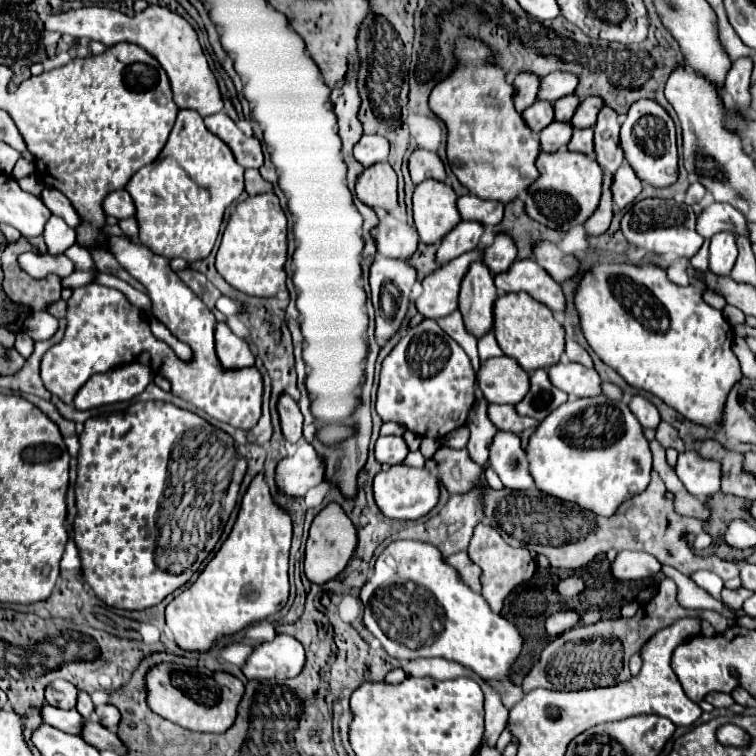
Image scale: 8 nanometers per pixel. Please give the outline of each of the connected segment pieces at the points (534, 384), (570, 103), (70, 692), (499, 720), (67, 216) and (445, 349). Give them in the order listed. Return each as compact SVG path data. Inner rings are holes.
M536 369L530 377L530 391L520 403L516 403L516 411L536 421L544 421L544 417L548 417L558 405L566 403L566 399L568 395L550 383L548 373L544 369Z
M576 95L560 97L560 99L554 103L554 115L556 115L556 121L570 121L578 105L580 105L580 99L578 99Z
M54 681L46 689L46 703L58 709L74 709L78 689L68 681Z
M474 675L474 681L484 691L484 745L496 745L496 741L508 721L508 709L502 705L502 699L494 687L490 687L484 679L480 679L476 675Z
M44 187L44 191L42 191L42 201L44 201L44 205L54 213L54 215L58 215L58 217L62 217L70 227L80 227L82 225L82 217L78 215L78 211L72 207L72 203L70 203L70 199L64 195L64 193L60 193L58 189L54 189L54 187Z
M424 319L420 325L410 329L406 337L400 339L400 343L390 351L390 355L382 361L380 371L380 385L376 395L376 411L382 417L382 421L394 421L406 427L408 431L420 435L420 437L432 437L432 439L444 439L450 431L462 427L466 423L466 417L470 413L470 407L474 405L474 369L470 365L470 359L466 353L462 353L460 345L456 341L450 341L442 329L438 329L438 323L432 319Z

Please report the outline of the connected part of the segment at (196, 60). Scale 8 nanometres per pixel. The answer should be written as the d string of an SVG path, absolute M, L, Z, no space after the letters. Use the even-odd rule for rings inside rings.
M148 5L144 11L136 13L134 17L126 17L124 13L114 11L114 9L106 9L106 7L82 7L76 11L70 9L70 11L46 17L44 27L46 27L46 31L66 33L76 39L88 37L88 39L104 43L106 47L112 47L122 41L134 43L134 45L138 43L154 59L158 59L162 69L168 73L174 101L180 109L194 109L202 117L214 115L222 109L220 89L218 89L218 83L208 67L204 53L202 53L196 31L190 27L190 23L184 17L180 17L178 13L174 13L166 7Z

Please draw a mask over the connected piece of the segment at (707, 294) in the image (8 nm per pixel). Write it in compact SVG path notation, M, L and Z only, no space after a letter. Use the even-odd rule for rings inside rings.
M710 289L704 291L704 301L706 301L708 305L720 309L720 311L726 307L726 299L724 299L720 293L714 293L714 291L710 291Z

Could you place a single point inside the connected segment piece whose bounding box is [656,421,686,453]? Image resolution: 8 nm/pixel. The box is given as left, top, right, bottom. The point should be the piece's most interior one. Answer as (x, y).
(666, 434)

